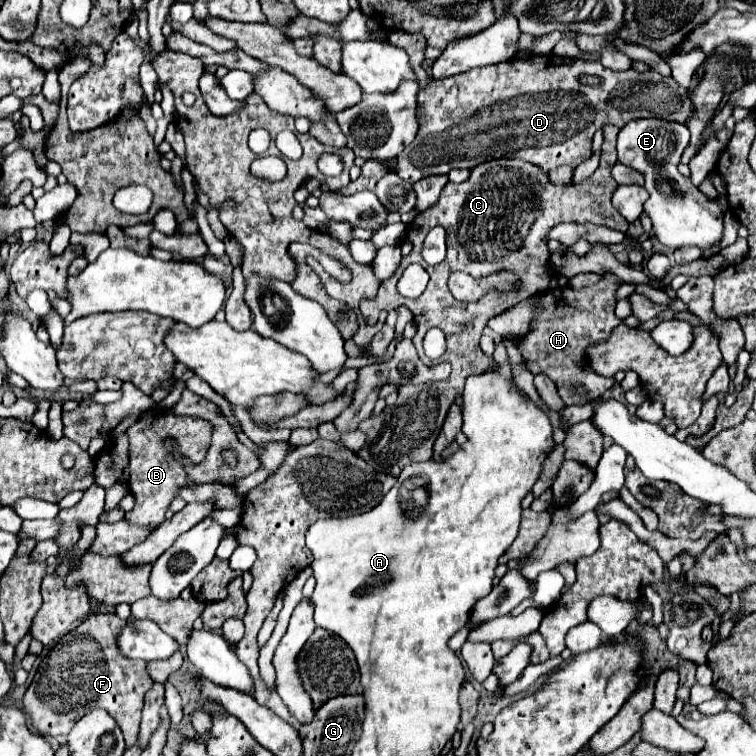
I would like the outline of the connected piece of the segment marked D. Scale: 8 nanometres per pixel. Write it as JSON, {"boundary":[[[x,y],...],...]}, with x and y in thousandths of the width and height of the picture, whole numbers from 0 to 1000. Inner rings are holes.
{"boundary":[[[734,70],[700,73],[697,78],[676,78],[673,83],[660,83],[657,89],[636,89],[631,94],[618,94],[615,99],[570,107],[562,118],[554,120],[552,128],[552,184],[522,210],[501,216],[512,216],[517,226],[538,242],[549,242],[567,231],[591,231],[597,224],[604,221],[626,224],[644,210],[660,208],[687,208],[726,229],[734,221],[763,221],[769,213],[779,210],[784,205],[784,176],[800,163],[827,168],[835,157],[856,155],[906,163],[906,157],[911,155],[911,120],[896,112],[888,102],[874,102],[869,94],[808,94],[803,89],[795,89],[795,83],[739,75]],[[769,99],[787,99],[795,104],[795,112],[776,115],[766,107]]]}

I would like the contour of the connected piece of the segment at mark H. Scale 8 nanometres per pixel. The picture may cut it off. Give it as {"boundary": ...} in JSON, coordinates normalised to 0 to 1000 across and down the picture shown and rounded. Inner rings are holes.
{"boundary":[[[800,361],[795,366],[795,372],[790,372],[787,377],[782,377],[776,382],[763,385],[763,382],[755,382],[753,377],[724,382],[713,393],[716,411],[702,425],[700,438],[689,446],[676,443],[676,440],[668,443],[668,448],[679,451],[687,459],[687,464],[697,480],[697,488],[705,496],[721,493],[737,509],[739,525],[745,528],[747,536],[779,533],[779,530],[795,525],[803,515],[808,515],[816,507],[811,499],[795,499],[779,485],[776,459],[782,459],[784,454],[800,451],[808,443],[808,438],[821,427],[821,422],[816,422],[816,417],[813,417],[813,403],[816,403],[813,388],[821,377],[824,377],[824,372],[819,366],[813,366],[811,361]],[[769,509],[776,515],[776,520],[771,525],[758,520],[758,515],[763,515]]]}

